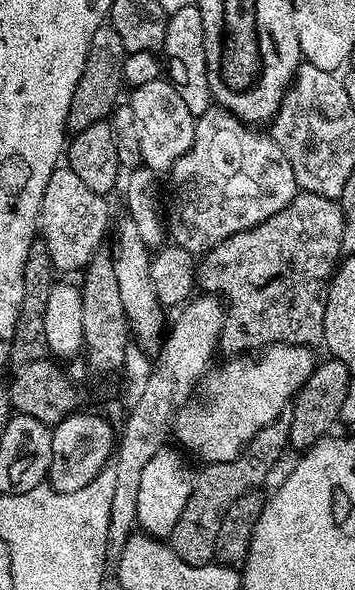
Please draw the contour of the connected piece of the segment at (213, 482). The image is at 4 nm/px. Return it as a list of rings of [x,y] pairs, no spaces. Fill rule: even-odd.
[[[280,417],[274,419],[261,433],[249,441],[249,445],[241,455],[233,461],[208,463],[195,476],[193,493],[189,493],[189,501],[185,501],[185,510],[182,511],[177,525],[173,525],[173,533],[169,537],[171,548],[185,561],[194,567],[206,567],[215,559],[215,546],[217,545],[217,529],[221,529],[221,517],[237,497],[246,491],[262,488],[267,474],[275,467],[275,462],[283,455],[283,450],[289,447],[290,418]]]

